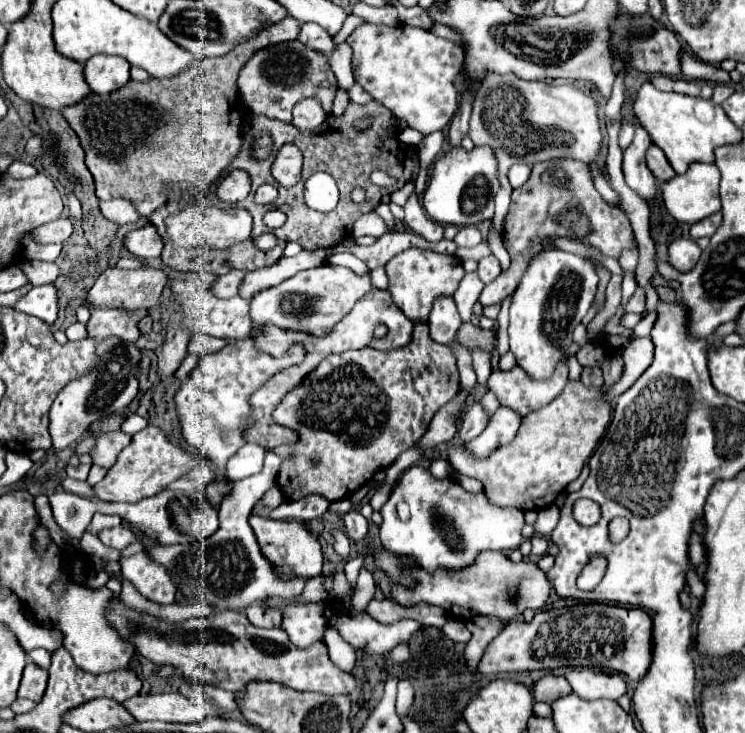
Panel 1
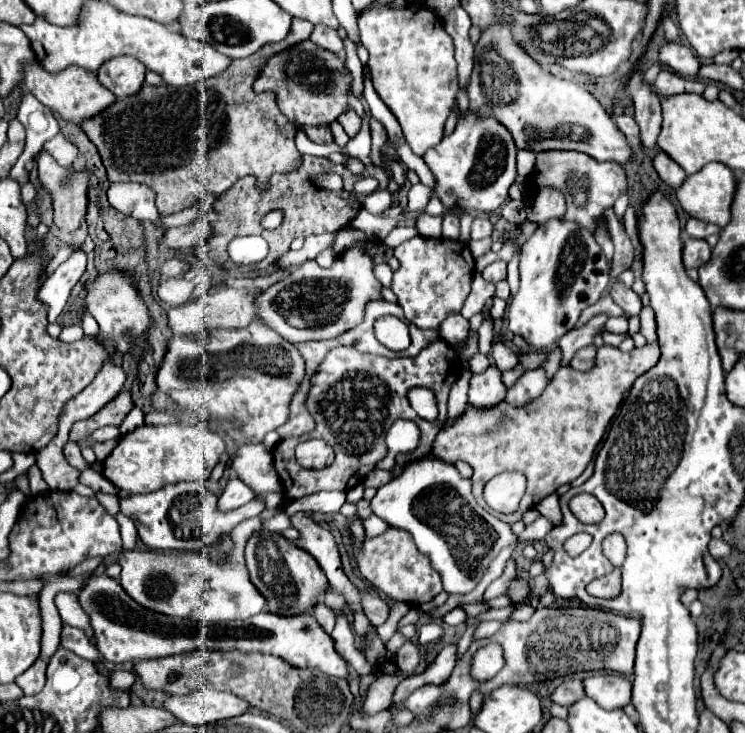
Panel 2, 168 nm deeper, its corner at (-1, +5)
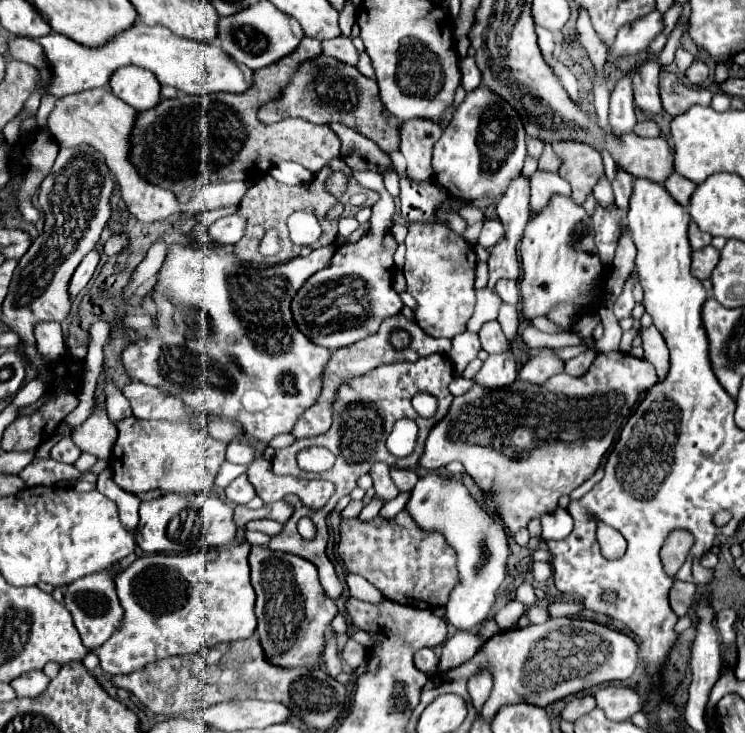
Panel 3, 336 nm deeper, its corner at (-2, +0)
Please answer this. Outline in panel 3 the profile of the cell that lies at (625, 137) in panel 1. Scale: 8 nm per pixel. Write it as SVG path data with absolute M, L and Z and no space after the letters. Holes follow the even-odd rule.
M643 120L643 122L639 122L639 126L635 126L635 134L643 136L643 138L657 138L661 134L661 128L653 120Z

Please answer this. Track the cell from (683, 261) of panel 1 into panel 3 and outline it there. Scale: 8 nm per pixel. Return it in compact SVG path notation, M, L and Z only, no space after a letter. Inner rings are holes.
M705 246L703 250L693 252L691 260L693 260L691 272L695 274L695 278L707 280L707 278L711 278L711 272L715 270L715 266L719 262L719 250L715 250L713 246Z

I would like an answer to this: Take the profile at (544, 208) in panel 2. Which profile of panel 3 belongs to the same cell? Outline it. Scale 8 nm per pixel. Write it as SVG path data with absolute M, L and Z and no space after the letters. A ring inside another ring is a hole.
M537 170L531 176L531 208L533 212L539 212L541 208L547 206L549 198L559 192L559 194L571 194L571 186L567 180L563 180L557 172L545 172Z

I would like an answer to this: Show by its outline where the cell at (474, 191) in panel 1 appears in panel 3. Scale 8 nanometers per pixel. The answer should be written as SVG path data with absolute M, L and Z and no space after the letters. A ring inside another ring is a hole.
M485 86L467 92L453 120L433 148L433 178L443 184L449 196L475 200L491 194L495 200L505 194L511 178L523 168L525 128L517 110Z

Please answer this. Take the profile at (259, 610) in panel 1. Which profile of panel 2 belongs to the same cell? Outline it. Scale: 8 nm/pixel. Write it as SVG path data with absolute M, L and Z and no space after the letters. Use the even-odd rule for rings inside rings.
M250 517L234 527L234 553L226 563L214 563L202 553L158 553L158 551L122 551L118 565L122 567L120 585L142 607L172 615L198 619L202 623L224 619L248 619L266 609L266 597L252 585L244 565L244 545L250 533L264 527L262 517Z

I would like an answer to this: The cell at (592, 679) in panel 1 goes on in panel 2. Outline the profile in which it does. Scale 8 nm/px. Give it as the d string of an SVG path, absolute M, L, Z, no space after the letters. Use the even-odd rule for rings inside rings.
M590 675L584 679L584 691L604 709L616 709L630 703L632 683L622 675Z

